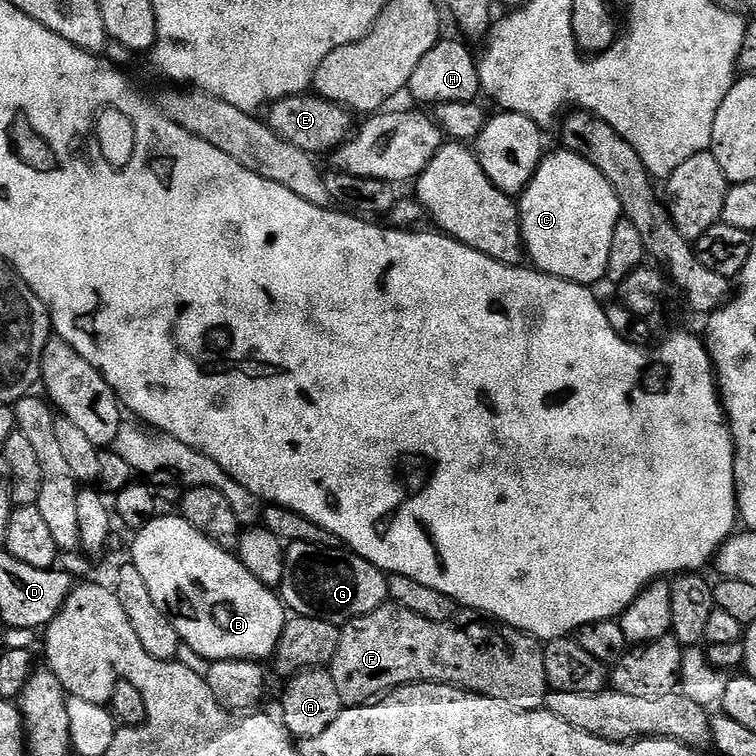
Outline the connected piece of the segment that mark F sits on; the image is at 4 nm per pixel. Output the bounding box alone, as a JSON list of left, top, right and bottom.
[330,602,550,712]

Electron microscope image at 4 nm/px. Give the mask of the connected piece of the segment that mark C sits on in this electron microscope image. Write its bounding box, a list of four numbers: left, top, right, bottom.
[519,150,622,286]

